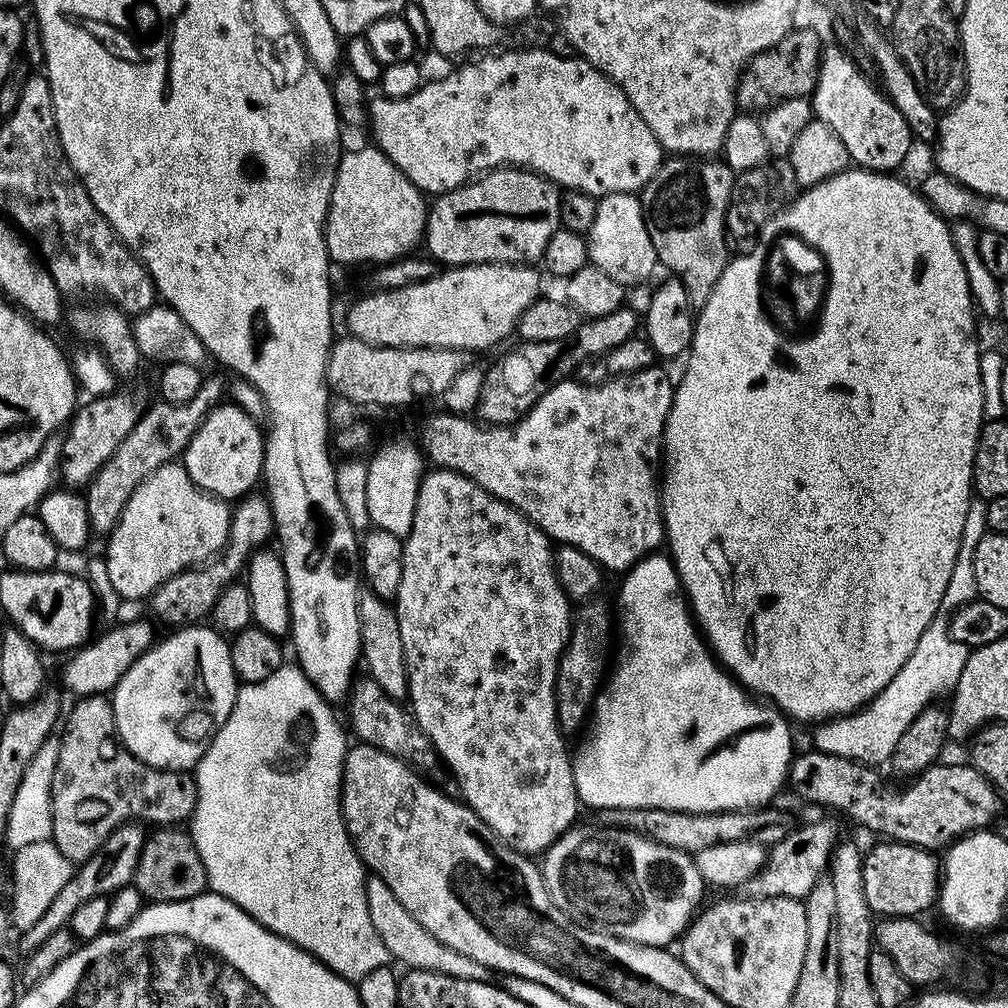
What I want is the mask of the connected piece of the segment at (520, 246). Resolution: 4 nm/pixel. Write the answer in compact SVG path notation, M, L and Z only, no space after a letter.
M493 168L461 188L435 197L436 204L434 200L428 210L423 247L428 247L431 259L444 266L535 265L543 261L546 242L561 228L561 195L561 189L551 180L527 168Z

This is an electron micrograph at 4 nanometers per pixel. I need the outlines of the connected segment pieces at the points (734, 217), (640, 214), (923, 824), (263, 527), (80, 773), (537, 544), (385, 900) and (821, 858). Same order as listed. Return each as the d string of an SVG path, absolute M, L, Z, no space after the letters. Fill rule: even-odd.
M769 158L758 166L739 173L732 181L732 193L728 213L724 219L726 236L740 250L747 249L759 237L760 231L777 214L796 201L802 189L798 178L794 178L794 166L786 158Z
M619 192L599 197L594 226L590 226L586 239L589 261L609 278L614 278L614 282L625 286L644 284L658 269L654 242L650 242L650 230L646 230L646 218L639 195Z
M809 750L801 756L800 753L793 755L787 783L790 788L792 784L802 799L845 812L854 823L877 832L880 835L877 837L897 844L913 844L916 848L944 850L962 836L987 829L1001 815L1002 803L995 786L971 763L944 763L937 762L920 775L911 777L899 792L876 773L879 771L875 767L838 754Z
M249 494L235 505L232 525L228 531L228 543L224 545L219 555L199 566L190 567L185 572L174 574L152 593L151 615L157 621L160 619L164 624L176 624L172 626L192 626L203 621L200 619L203 616L205 619L211 613L214 602L218 602L218 594L222 594L222 590L226 590L226 586L239 577L236 576L239 572L241 575L245 571L253 552L257 548L265 547L273 539L272 507L268 505L263 495L256 495Z
M107 695L81 696L75 703L62 720L64 733L58 736L58 766L54 766L52 783L51 841L68 861L74 866L85 864L115 828L129 822L180 826L183 820L191 821L198 798L195 775L188 770L151 768L124 747L116 735Z
M432 470L423 477L414 522L403 541L402 582L394 597L394 607L398 614L398 627L402 629L404 665L408 671L406 700L410 711L436 747L437 757L441 761L444 759L445 766L452 771L463 803L472 808L474 814L478 814L478 818L482 818L488 829L505 844L525 854L543 854L561 834L577 823L576 811L582 808L580 797L576 795L570 748L564 745L566 736L560 731L560 723L556 720L556 671L560 665L560 655L568 645L568 635L572 633L574 608L560 585L553 541L518 509L494 498L482 490L482 486L470 482L470 478L447 470Z
M375 874L366 879L366 910L370 910L370 922L374 922L374 930L382 943L386 945L389 957L396 960L408 970L418 972L434 972L446 974L448 977L466 978L467 980L485 980L488 969L478 962L450 949L444 943L438 942L434 934L430 934L412 915L398 898L394 898L394 890L382 882Z
M816 820L813 824L802 825L801 828L800 825L793 827L777 844L767 849L764 864L751 881L751 895L770 900L779 896L803 900L810 894L810 890L814 890L819 880L825 879L830 868L832 850L837 843L836 828L828 820Z

